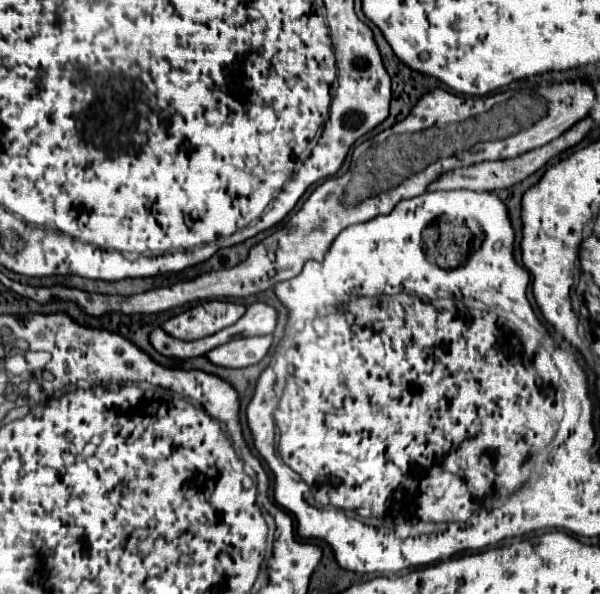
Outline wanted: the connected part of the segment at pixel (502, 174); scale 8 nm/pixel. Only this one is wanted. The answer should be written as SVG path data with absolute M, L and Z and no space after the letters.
M581 121L575 123L569 131L565 131L561 137L553 139L551 143L531 149L527 153L523 153L521 157L515 159L505 159L505 161L485 161L485 163L477 163L469 169L455 169L451 173L447 173L445 177L441 177L439 181L435 181L433 185L429 185L429 191L451 191L451 189L469 189L469 191L493 191L493 189L507 189L519 181L523 181L525 177L529 177L531 173L535 173L537 169L541 169L547 161L551 161L555 155L559 155L563 149L573 147L579 143L579 135L581 135Z

